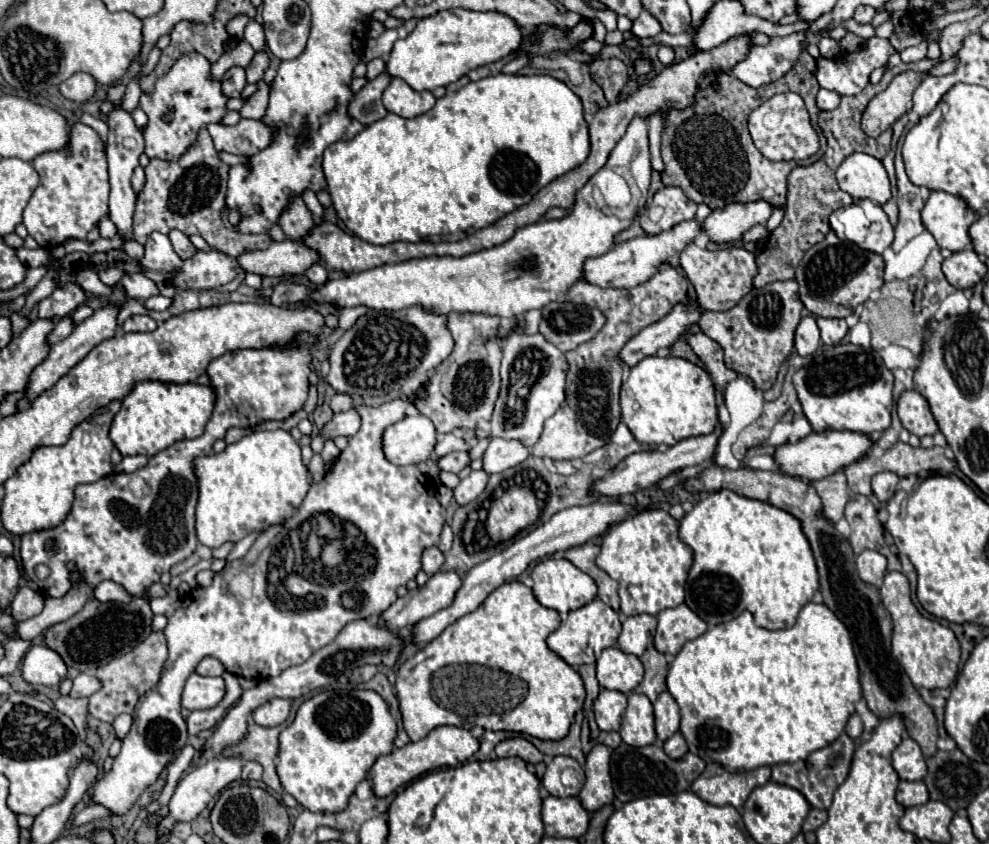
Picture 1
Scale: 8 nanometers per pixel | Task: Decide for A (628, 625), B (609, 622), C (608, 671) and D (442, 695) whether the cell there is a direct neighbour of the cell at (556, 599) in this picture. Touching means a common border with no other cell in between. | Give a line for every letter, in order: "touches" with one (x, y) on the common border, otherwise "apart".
A: apart
B: touches (581, 606)
C: apart
D: touches (544, 605)

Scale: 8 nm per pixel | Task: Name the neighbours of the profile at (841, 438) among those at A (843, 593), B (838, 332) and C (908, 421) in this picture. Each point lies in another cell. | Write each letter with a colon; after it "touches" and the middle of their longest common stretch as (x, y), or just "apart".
A: touches (796, 477)
B: apart
C: apart

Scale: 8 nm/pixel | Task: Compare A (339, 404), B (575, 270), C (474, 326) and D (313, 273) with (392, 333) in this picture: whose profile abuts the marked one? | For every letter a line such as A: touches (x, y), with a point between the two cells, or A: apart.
A: touches (344, 394)
B: touches (408, 307)
C: touches (452, 345)
D: apart

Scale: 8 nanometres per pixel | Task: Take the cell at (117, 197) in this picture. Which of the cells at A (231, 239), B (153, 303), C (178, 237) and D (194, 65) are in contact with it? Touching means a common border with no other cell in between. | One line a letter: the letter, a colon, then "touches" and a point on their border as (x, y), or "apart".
A: touches (132, 215)
B: apart
C: apart
D: touches (144, 142)

